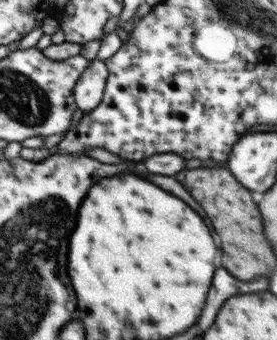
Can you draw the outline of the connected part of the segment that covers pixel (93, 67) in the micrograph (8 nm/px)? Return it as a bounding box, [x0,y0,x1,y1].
[74,57,108,113]

